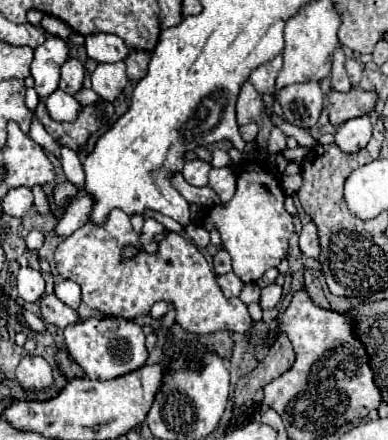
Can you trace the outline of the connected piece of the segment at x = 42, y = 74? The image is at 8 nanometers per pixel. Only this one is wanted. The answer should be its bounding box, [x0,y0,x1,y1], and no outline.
[31,37,69,99]

